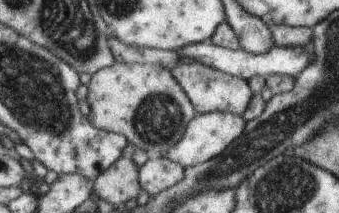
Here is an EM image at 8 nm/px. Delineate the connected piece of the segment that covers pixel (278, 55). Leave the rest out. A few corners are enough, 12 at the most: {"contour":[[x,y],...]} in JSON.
{"contour":[[211,40],[177,52],[237,76],[294,76],[314,59],[307,49],[275,46],[253,55]]}

